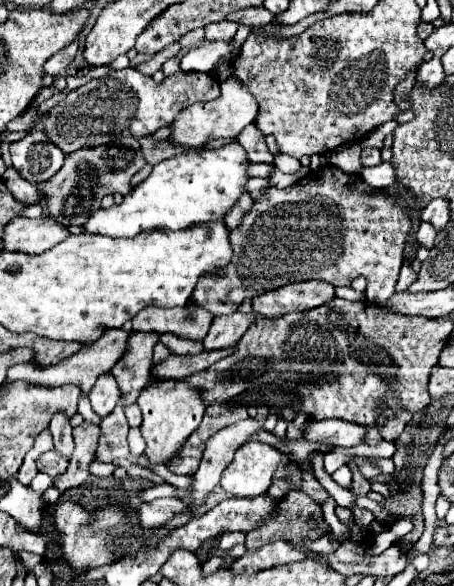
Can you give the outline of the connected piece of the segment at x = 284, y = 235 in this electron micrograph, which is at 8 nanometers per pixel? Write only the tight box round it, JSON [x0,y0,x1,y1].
[192,164,412,316]

